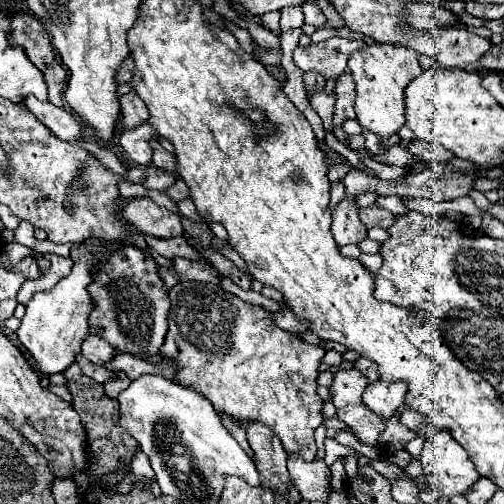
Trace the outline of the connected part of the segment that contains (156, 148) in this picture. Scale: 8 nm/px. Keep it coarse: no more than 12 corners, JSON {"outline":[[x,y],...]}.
{"outline":[[159,141],[151,143],[153,163],[169,173],[177,171],[175,153],[167,153]]}

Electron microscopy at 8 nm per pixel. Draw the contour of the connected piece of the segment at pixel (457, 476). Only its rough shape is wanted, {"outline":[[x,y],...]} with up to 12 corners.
{"outline":[[437,429],[421,463],[431,489],[465,493],[479,479],[475,465]]}

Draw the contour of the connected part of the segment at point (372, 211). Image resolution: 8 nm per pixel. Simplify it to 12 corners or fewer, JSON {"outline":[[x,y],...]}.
{"outline":[[375,207],[359,209],[367,229],[389,229],[395,221],[391,211]]}

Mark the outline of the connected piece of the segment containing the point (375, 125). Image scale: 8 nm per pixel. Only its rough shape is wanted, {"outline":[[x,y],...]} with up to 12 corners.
{"outline":[[391,43],[351,55],[361,127],[381,139],[405,125],[403,91],[419,53]]}

